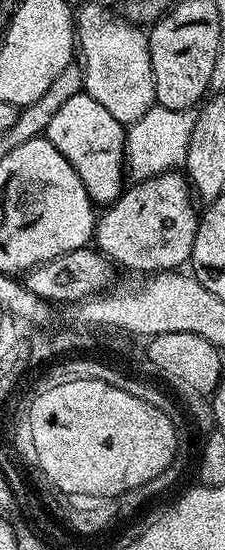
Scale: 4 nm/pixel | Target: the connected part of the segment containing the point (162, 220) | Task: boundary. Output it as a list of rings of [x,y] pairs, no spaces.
[[[177,170],[165,171],[162,175],[135,182],[130,186],[123,190],[121,197],[116,202],[109,204],[103,210],[106,211],[103,215],[101,212],[97,216],[93,237],[97,250],[101,251],[111,263],[119,268],[127,267],[130,271],[157,273],[181,268],[192,253],[200,218],[199,208],[196,206],[196,200],[185,174]]]

